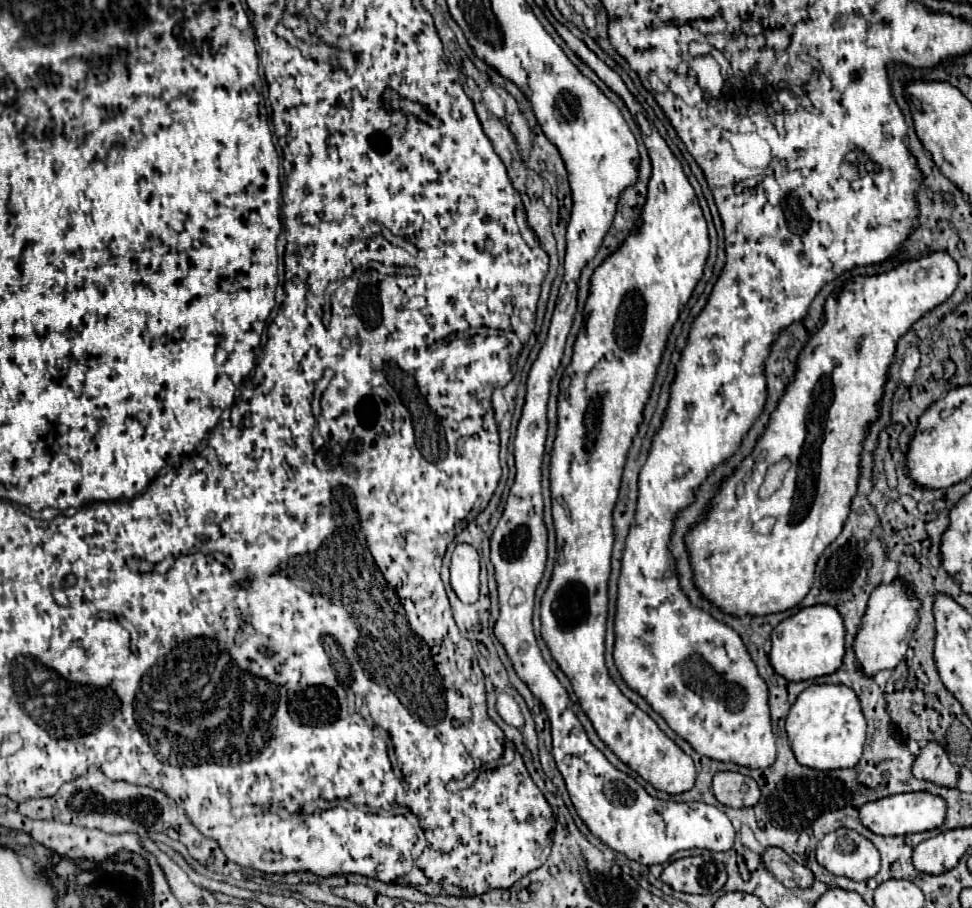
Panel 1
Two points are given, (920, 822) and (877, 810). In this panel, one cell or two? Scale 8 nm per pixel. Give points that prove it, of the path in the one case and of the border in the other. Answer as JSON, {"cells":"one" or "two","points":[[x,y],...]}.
{"cells":"one","points":[[899,811]]}

